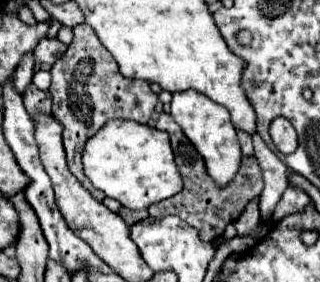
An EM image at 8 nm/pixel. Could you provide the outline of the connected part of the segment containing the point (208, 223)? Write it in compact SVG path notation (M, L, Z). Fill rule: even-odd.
M161 114L159 120L157 120L157 128L159 130L165 130L171 138L171 148L173 148L173 154L175 154L175 162L177 162L177 168L179 168L179 174L183 178L183 190L167 200L161 200L157 204L151 204L147 210L149 210L149 216L153 218L163 218L167 214L177 214L179 218L183 218L189 226L197 228L199 230L199 238L203 242L213 242L215 238L219 238L225 230L225 226L229 222L235 222L245 206L257 198L263 190L263 176L261 176L261 168L259 168L259 162L255 156L243 156L241 160L241 168L237 172L237 176L227 184L227 186L217 186L215 180L207 174L207 168L205 168L205 162L203 158L199 156L199 152L195 150L195 146L189 144L187 136L183 134L183 130L179 128L179 124L171 118L171 114Z

